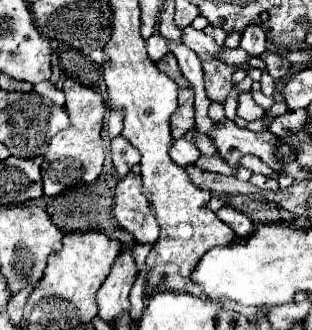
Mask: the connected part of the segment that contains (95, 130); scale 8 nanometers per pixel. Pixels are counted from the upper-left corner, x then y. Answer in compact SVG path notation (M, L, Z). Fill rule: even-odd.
M67 79L63 83L63 93L67 97L67 113L71 119L71 127L65 131L59 131L51 143L49 151L41 163L41 175L43 175L43 193L47 197L59 195L61 191L77 185L77 183L93 183L99 173L105 159L105 149L101 141L101 125L105 117L105 103L103 97L93 91L91 87L85 87L73 79Z

